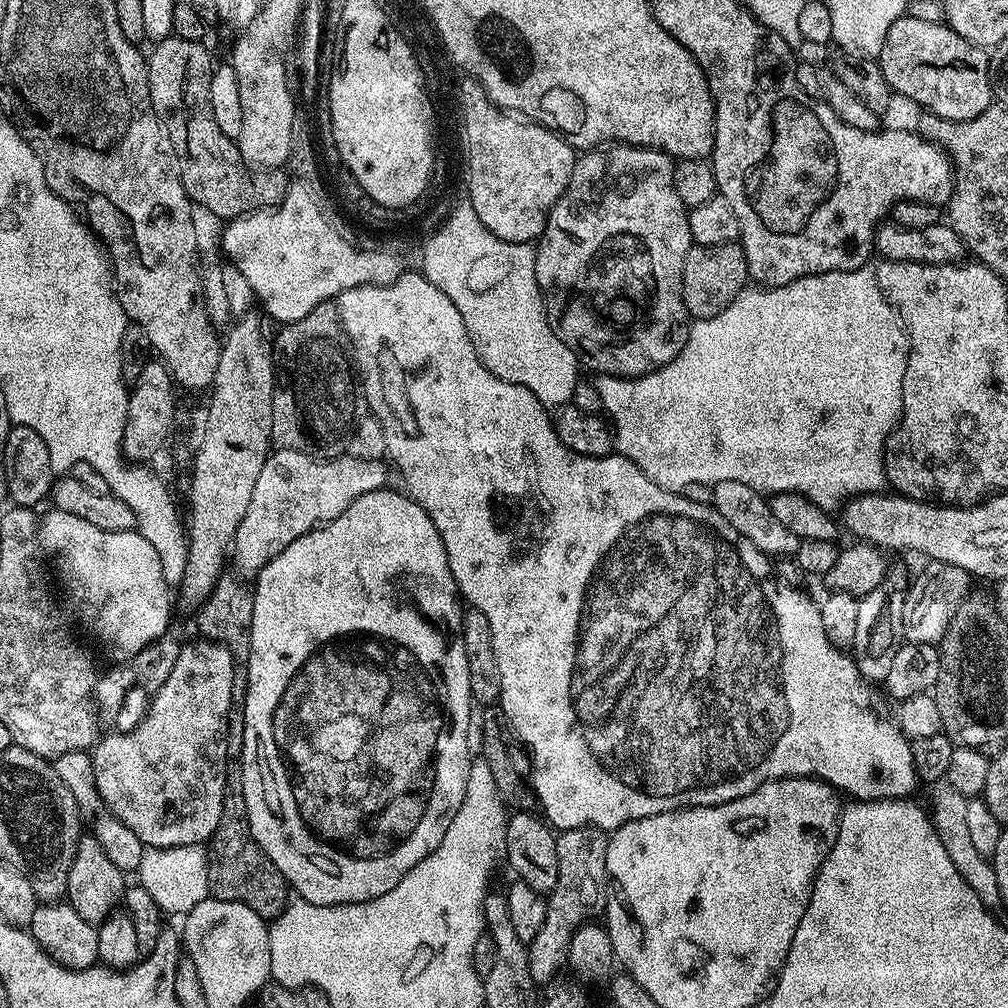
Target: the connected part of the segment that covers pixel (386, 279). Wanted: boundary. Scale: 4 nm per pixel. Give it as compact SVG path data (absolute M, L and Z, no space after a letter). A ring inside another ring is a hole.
M288 185L288 192L282 197L279 204L270 208L259 208L257 212L248 212L244 216L238 216L229 220L224 227L224 252L228 255L227 263L234 267L250 282L254 290L259 307L264 307L274 319L280 320L281 325L292 324L298 318L306 318L314 306L318 306L324 300L339 298L346 290L361 288L367 284L374 286L386 286L394 282L400 276L397 260L384 260L384 255L376 253L354 253L340 240L330 234L326 236L324 224L320 224L320 215L312 200L308 199L303 188L293 188ZM308 222L318 222L322 230L308 232Z

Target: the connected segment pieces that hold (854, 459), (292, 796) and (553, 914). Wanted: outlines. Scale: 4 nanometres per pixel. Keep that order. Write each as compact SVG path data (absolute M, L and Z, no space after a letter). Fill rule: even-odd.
M865 266L856 268L852 272L823 272L817 276L799 276L794 282L790 282L786 286L778 286L777 288L766 288L763 286L748 286L743 292L738 294L738 298L734 298L734 302L730 302L730 306L726 306L726 310L722 310L722 314L714 314L714 318L706 318L705 320L693 319L688 329L688 337L686 338L686 346L682 346L682 350L669 364L664 364L661 368L656 368L653 372L647 372L644 376L601 376L595 377L594 383L598 394L602 394L602 406L606 413L607 419L610 421L611 431L614 433L614 448L619 455L625 456L630 462L634 462L634 466L638 466L642 470L642 474L646 474L646 478L650 478L650 482L654 482L658 486L662 486L667 492L685 491L687 484L705 484L711 486L718 482L742 482L742 486L750 486L756 492L761 494L771 494L773 492L797 492L806 498L810 498L810 502L814 502L818 506L829 510L836 510L841 507L845 498L854 496L862 496L866 492L879 492L885 487L886 477L884 475L884 442L890 433L895 430L900 422L900 413L904 411L904 399L902 398L902 378L906 378L906 362L908 361L908 334L900 317L897 316L895 307L889 304L886 297L882 294L882 290L876 281L875 267Z
M386 487L374 490L370 494L362 494L362 498L350 502L350 506L346 506L346 510L342 510L342 514L338 514L338 518L334 518L328 524L321 524L319 528L306 533L302 538L290 542L290 546L286 546L286 550L282 550L282 554L275 556L255 577L256 584L254 583L252 593L252 601L254 602L252 645L248 659L246 702L242 705L244 735L238 757L240 773L242 774L242 790L248 811L248 828L252 832L254 842L258 842L258 846L266 854L266 858L270 858L270 862L274 862L274 866L278 866L278 870L284 876L284 881L288 884L289 889L299 899L318 906L357 904L358 902L373 900L390 890L394 890L394 886L398 886L398 882L402 882L402 878L406 878L406 874L410 874L410 870L414 870L414 866L418 866L418 862L422 862L422 858L430 855L442 842L442 834L446 834L450 822L454 822L454 814L458 814L458 806L462 806L462 798L466 794L466 778L473 762L473 757L468 756L468 727L472 724L474 701L470 690L470 666L466 666L466 646L462 635L464 631L464 612L462 607L460 608L462 600L457 593L454 578L450 574L450 562L446 562L446 550L442 546L442 538L438 534L434 522L428 517L426 510L422 510L422 506L416 503L411 496L403 491L400 491L401 493L392 491L391 487Z
M591 824L581 828L563 829L556 837L558 846L558 882L546 899L546 922L542 930L534 934L527 944L530 958L530 974L537 985L544 986L553 979L552 976L568 963L570 938L583 922L605 911L610 895L610 881L606 870L606 850L609 833L603 828ZM552 976L552 977L551 977Z

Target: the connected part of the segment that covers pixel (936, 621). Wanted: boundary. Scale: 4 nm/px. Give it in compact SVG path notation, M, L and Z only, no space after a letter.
M928 560L925 568L916 576L916 581L904 592L902 606L902 630L905 641L909 644L935 644L946 634L950 618L958 606L966 599L970 591L970 577L962 566L950 566L950 562Z

